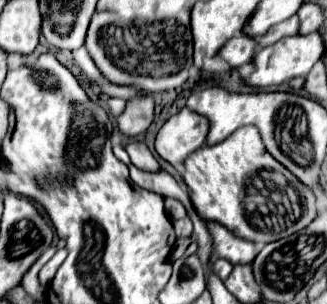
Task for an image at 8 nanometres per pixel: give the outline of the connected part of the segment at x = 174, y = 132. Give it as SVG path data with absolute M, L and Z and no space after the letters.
M185 106L163 124L155 138L155 150L169 164L181 164L205 146L207 134L209 120Z

